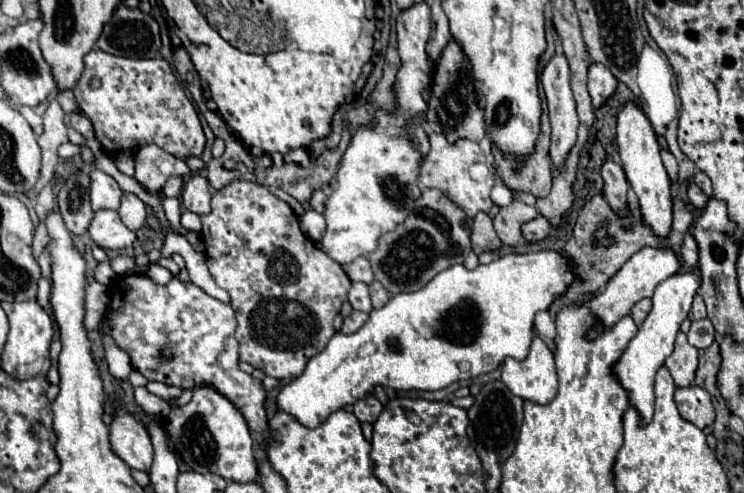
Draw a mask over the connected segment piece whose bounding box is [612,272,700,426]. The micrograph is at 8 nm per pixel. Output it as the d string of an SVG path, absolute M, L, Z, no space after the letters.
M680 272L664 282L660 282L654 290L652 296L652 310L648 312L646 320L638 328L636 336L628 342L620 358L614 362L612 372L620 386L628 394L630 406L640 414L640 426L646 426L652 420L654 414L654 376L658 368L664 364L664 360L672 354L674 350L674 340L676 334L680 332L682 320L688 316L688 310L692 306L692 298L700 286L700 278L696 272Z

